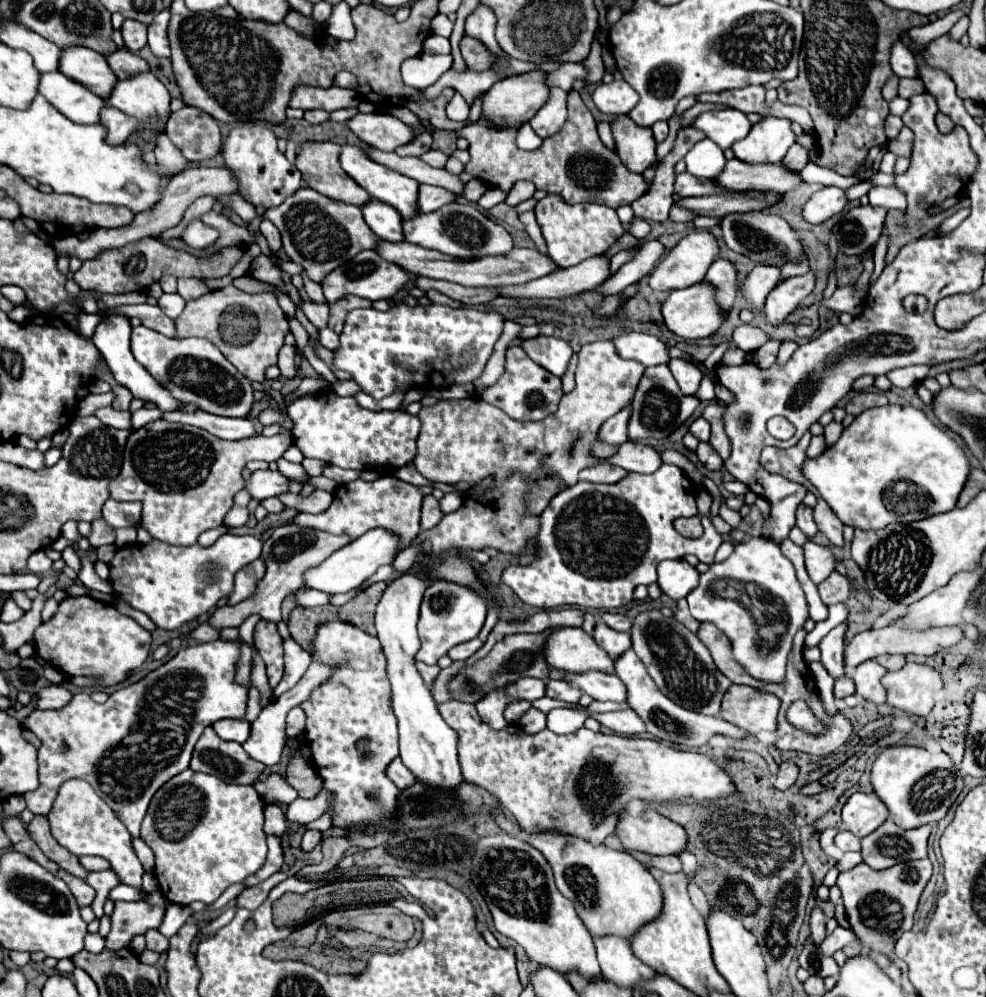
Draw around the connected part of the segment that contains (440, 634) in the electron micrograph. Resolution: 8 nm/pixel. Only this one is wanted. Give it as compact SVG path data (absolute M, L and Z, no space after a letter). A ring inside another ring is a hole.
M442 581L430 583L420 605L418 635L420 635L422 647L416 659L428 665L436 665L438 659L446 655L454 645L478 637L484 625L484 619L486 619L486 601L484 597L476 595L476 591L468 587L456 587L454 583L442 583Z

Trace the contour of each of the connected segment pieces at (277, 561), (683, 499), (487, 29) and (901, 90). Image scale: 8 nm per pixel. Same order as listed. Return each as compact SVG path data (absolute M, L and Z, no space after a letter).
M284 525L284 527L276 527L272 529L272 535L264 541L264 551L262 551L262 559L266 559L266 575L264 579L258 583L256 591L252 597L248 597L246 601L238 603L236 607L220 607L212 617L210 623L214 627L238 627L248 615L256 613L266 621L274 621L278 623L282 619L280 615L280 605L284 601L286 595L290 595L292 591L300 589L300 575L304 575L304 571L308 567L314 567L316 563L322 563L328 555L332 555L332 551L352 543L354 539L350 539L348 535L332 535L326 531L314 531L310 527L300 527L300 525Z
M662 465L652 475L628 473L616 485L596 485L578 481L576 485L560 491L540 515L540 531L536 535L536 557L530 565L508 567L502 581L514 589L514 593L528 605L534 607L558 607L558 605L580 605L592 609L618 609L632 601L632 593L638 585L656 583L656 567L664 559L682 559L692 553L702 563L712 565L714 553L722 543L722 535L714 529L709 517L700 521L704 535L700 539L686 539L674 529L674 519L693 517L698 513L696 487L684 477L684 471L674 465Z
M478 5L466 17L466 35L480 39L490 51L496 51L496 55L500 55L500 63L494 63L494 69L502 69L508 63L508 55L500 51L500 45L494 39L494 27L496 27L496 17L488 5Z
M900 78L898 85L898 95L909 99L910 97L921 94L925 91L923 81L918 78Z

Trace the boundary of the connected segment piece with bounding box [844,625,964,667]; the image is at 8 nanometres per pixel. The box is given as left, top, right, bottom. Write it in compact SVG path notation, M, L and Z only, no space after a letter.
M890 625L884 629L870 629L864 633L858 633L844 651L844 661L850 667L856 667L868 659L880 657L880 655L888 655L888 653L914 653L914 655L934 655L946 647L956 645L962 639L962 629L960 627L942 627L942 629L928 629L928 631L904 631L904 627L900 625Z

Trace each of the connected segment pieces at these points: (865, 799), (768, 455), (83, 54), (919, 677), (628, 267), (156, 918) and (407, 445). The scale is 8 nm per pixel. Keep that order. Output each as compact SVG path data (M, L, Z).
M854 793L842 809L842 829L866 837L888 819L888 809L874 793Z
M810 431L802 435L802 439L790 447L790 449L776 449L776 447L766 447L760 455L760 465L768 473L778 473L786 479L803 484L807 490L817 493L816 488L802 475L802 461L806 459L806 449L810 443Z
M64 47L60 53L60 73L82 83L92 93L108 99L112 87L116 85L116 77L108 67L104 55L88 49L88 47Z
M906 663L900 671L888 671L882 683L888 691L888 705L924 717L934 707L934 693L942 687L942 675L930 665Z
M660 241L638 243L634 247L634 257L628 263L624 263L620 267L620 271L600 287L602 295L610 295L610 293L618 295L628 285L638 283L644 275L648 275L656 267L656 263L662 255L664 255L664 245Z
M116 901L116 909L112 915L112 929L106 937L106 947L110 951L118 951L130 945L136 935L144 935L150 929L158 929L164 913L170 903L158 907L146 901Z
M334 391L314 393L296 399L290 407L294 421L294 443L304 457L322 459L342 469L398 469L414 459L421 422L406 411L368 411L354 397L340 397Z

